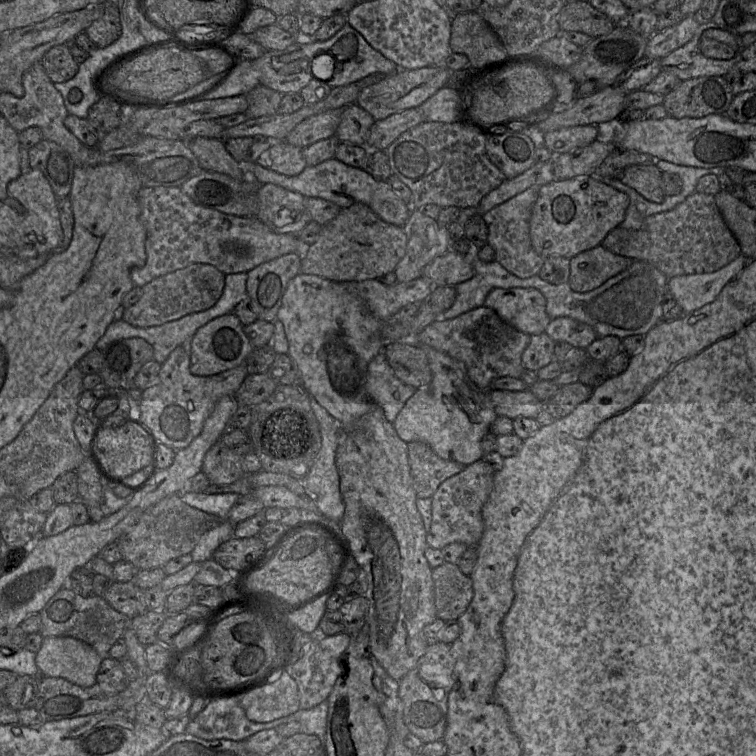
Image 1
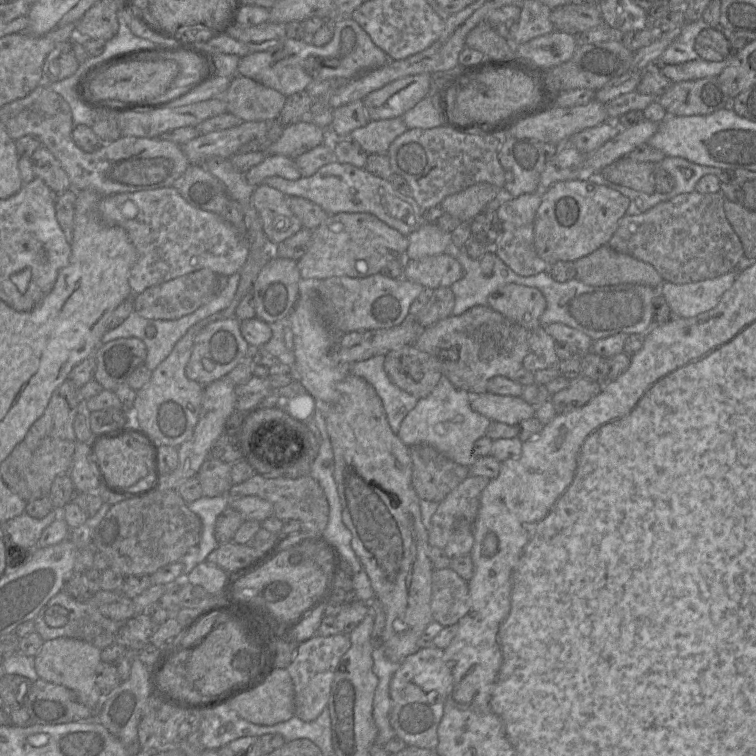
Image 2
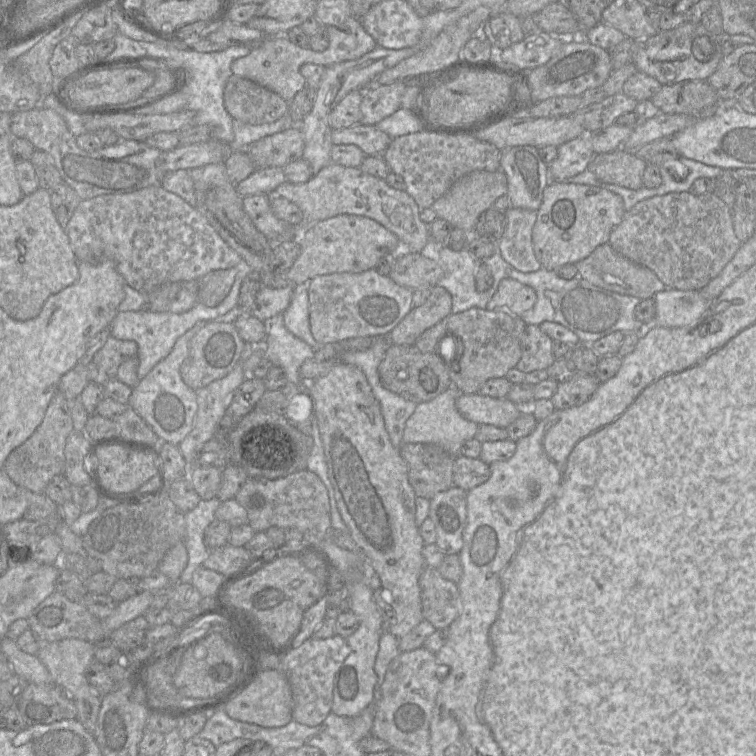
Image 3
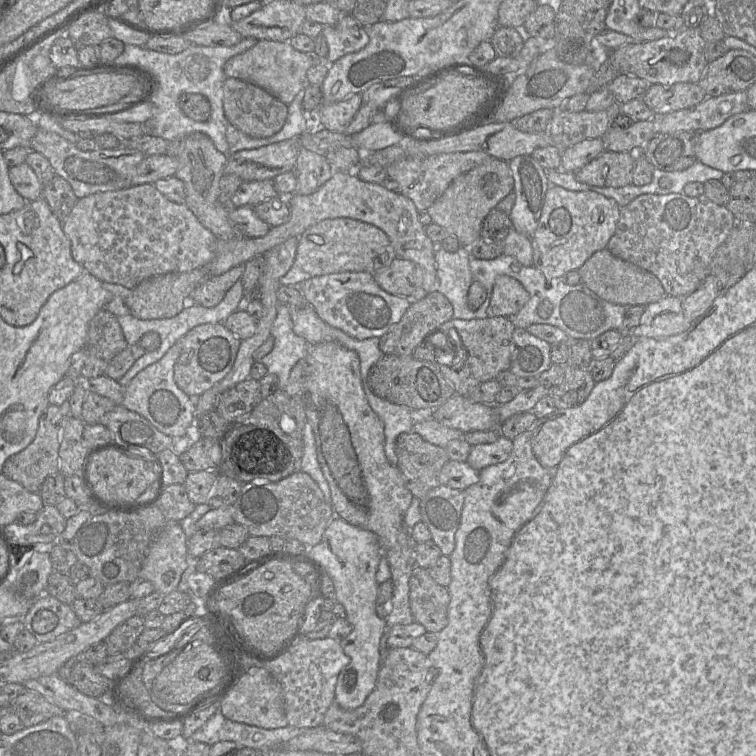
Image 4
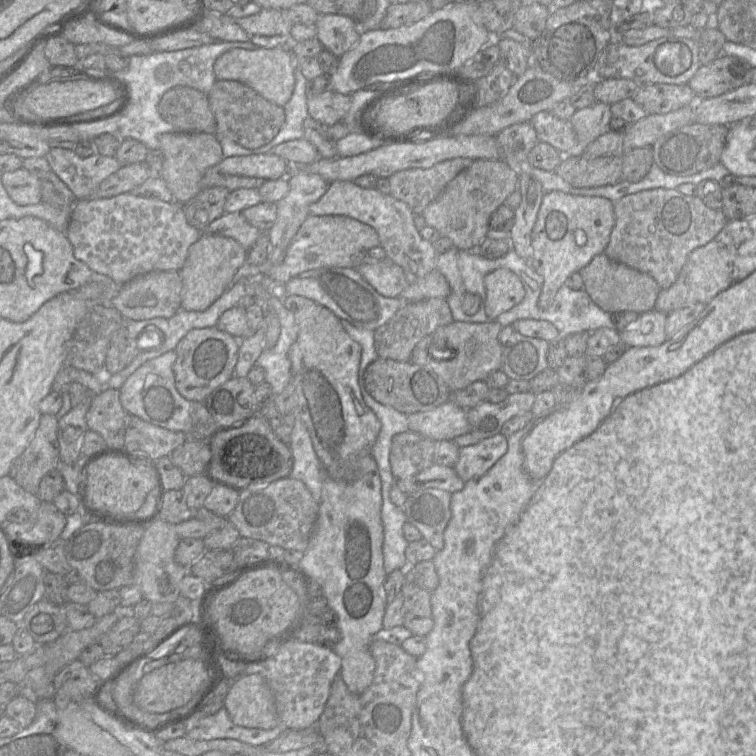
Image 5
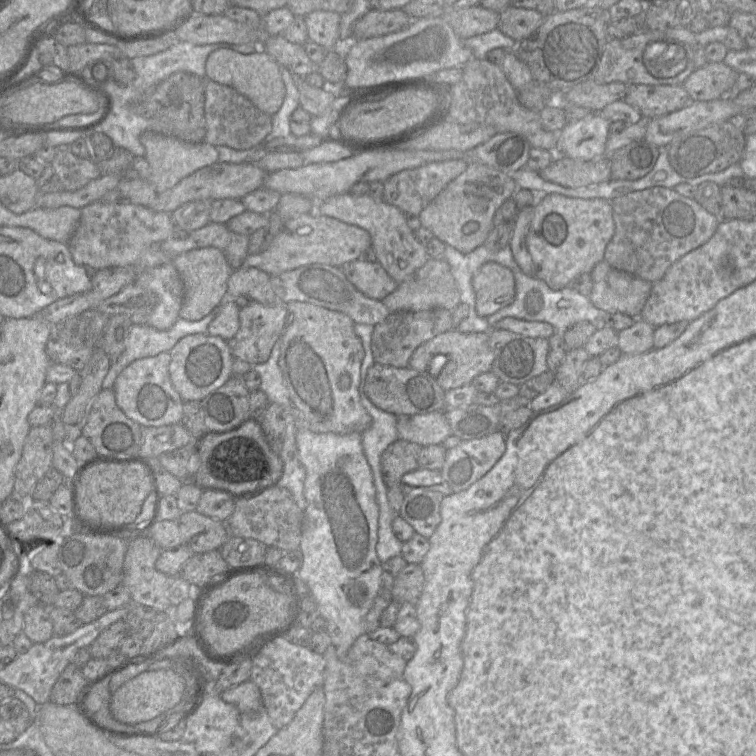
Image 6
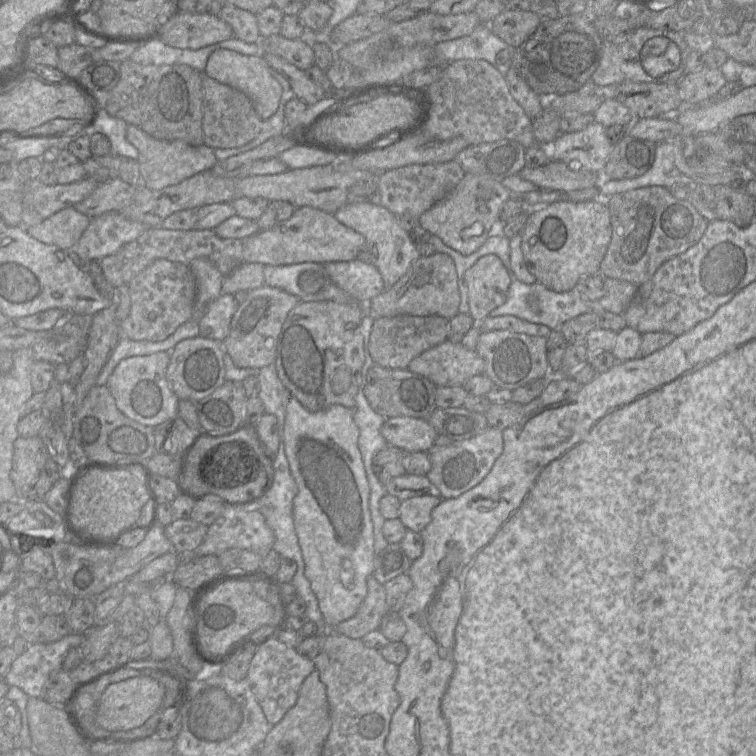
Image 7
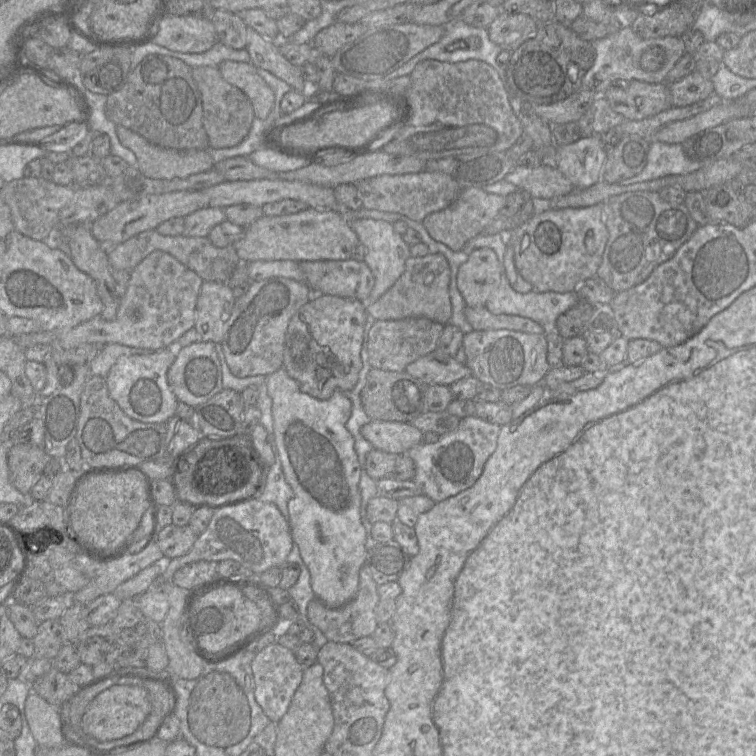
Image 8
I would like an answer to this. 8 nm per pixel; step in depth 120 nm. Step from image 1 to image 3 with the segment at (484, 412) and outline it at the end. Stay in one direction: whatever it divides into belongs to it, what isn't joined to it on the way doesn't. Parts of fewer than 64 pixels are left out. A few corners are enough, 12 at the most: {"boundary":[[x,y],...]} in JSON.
{"boundary":[[451,386],[417,404],[403,443],[433,444],[453,457],[479,425],[458,412]]}

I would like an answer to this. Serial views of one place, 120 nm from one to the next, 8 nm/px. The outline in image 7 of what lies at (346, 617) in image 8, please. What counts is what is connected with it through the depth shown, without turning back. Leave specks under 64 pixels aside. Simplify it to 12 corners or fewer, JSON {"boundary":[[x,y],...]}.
{"boundary":[[369,576],[354,616],[333,631],[353,639],[380,629],[386,618],[384,585]]}

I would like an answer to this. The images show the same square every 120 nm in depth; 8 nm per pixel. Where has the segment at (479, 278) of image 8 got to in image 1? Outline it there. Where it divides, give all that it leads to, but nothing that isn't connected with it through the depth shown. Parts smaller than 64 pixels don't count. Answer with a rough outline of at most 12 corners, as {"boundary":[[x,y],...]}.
{"boundary":[[495,288],[484,306],[530,336],[551,321],[535,288]]}

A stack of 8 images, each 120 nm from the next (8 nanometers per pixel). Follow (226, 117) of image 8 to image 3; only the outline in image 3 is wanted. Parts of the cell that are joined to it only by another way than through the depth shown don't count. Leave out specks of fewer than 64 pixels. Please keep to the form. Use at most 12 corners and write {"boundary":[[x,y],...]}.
{"boundary":[[232,75],[224,106],[251,125],[285,116],[289,102]]}

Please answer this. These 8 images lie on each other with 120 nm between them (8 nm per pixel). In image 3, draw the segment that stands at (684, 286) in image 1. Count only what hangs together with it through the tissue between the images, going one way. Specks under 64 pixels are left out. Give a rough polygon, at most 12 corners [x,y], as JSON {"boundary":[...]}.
{"boundary":[[666,288],[653,325],[697,322],[711,303],[698,290]]}

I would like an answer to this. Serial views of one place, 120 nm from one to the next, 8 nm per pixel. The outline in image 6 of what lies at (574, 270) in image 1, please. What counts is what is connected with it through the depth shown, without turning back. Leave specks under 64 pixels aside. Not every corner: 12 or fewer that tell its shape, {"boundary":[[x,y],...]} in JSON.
{"boundary":[[599,262],[588,296],[640,318],[653,283]]}

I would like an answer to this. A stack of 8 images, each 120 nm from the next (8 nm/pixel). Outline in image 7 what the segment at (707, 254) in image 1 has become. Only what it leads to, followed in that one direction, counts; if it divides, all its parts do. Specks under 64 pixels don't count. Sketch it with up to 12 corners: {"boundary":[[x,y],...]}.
{"boundary":[[665,187],[604,200],[600,274],[636,286],[709,224]]}

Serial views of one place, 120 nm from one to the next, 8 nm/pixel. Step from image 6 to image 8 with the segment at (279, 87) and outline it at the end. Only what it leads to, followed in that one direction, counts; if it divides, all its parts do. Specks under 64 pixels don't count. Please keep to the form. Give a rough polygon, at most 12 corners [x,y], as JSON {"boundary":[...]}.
{"boundary":[[223,61],[223,79],[266,119],[275,95],[252,63]]}

